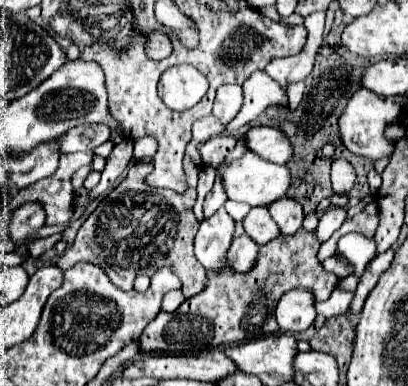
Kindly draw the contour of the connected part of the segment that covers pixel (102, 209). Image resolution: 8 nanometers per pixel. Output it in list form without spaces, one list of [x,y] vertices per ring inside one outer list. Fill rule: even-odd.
[[[212,115],[206,119],[200,119],[194,123],[192,141],[186,147],[184,155],[184,173],[188,189],[184,193],[176,193],[172,189],[154,189],[144,179],[152,173],[152,163],[140,163],[136,161],[128,175],[120,181],[118,187],[114,187],[92,211],[92,215],[84,221],[80,227],[74,243],[70,249],[64,251],[64,255],[58,257],[56,265],[60,269],[70,269],[80,261],[98,265],[104,269],[104,273],[110,277],[110,281],[120,287],[122,291],[132,291],[134,277],[136,275],[154,275],[154,271],[162,267],[174,267],[178,271],[178,277],[184,283],[184,296],[186,299],[200,293],[206,283],[206,269],[198,263],[192,251],[194,235],[200,227],[198,219],[194,217],[194,203],[196,203],[196,183],[198,175],[202,171],[202,157],[198,147],[214,137],[222,135],[224,125],[214,119]]]

